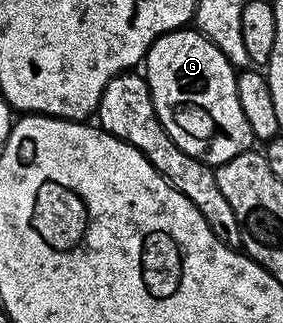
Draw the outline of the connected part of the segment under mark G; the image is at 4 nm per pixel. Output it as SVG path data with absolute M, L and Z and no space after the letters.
M191 26L158 36L147 51L145 75L161 126L185 154L218 166L252 147L249 121L237 98L237 70L208 36Z

